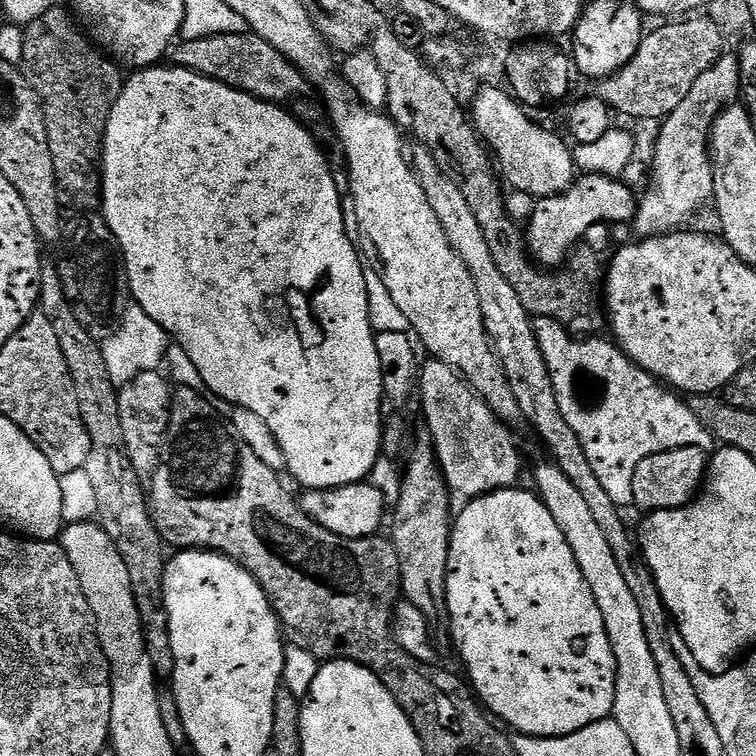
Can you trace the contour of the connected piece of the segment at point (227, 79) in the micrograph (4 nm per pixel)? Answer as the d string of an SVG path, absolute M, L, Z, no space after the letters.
M251 30L234 34L210 34L206 38L193 40L181 39L171 49L170 60L179 68L188 68L211 80L237 88L240 92L256 96L259 100L288 102L301 95L306 88L304 72L266 38L256 35Z

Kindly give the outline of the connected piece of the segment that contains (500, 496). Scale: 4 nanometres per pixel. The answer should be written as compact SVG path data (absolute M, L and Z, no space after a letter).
M520 486L499 488L496 492L488 492L485 496L469 499L465 504L468 505L466 505L461 512L459 509L459 511L455 513L454 523L452 525L450 550L448 551L448 577L446 578L446 598L448 599L446 616L449 616L449 618L452 619L452 640L456 643L456 648L460 651L460 656L464 659L465 666L468 667L469 678L467 677L467 679L470 681L471 687L474 689L481 705L483 705L497 721L505 720L505 722L513 728L511 731L521 736L565 736L566 734L574 734L578 730L582 730L586 726L590 726L599 720L609 719L609 717L613 715L613 708L615 706L616 662L614 650L612 649L610 638L607 636L606 622L603 621L603 614L599 609L598 602L596 601L586 578L583 577L583 572L578 566L578 561L570 548L566 534L562 534L558 522L556 522L553 515L550 514L550 510L547 509L547 506L545 506L535 491L531 490L531 492L523 492L523 490L520 489Z

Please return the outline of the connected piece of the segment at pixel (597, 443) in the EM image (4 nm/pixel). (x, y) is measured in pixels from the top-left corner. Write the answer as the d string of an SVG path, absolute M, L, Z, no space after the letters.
M550 316L535 317L532 325L538 346L542 346L550 378L554 382L554 394L558 398L562 418L566 418L566 422L570 422L570 430L578 434L586 450L586 458L590 458L590 466L593 467L594 474L598 474L598 482L602 482L606 494L610 494L610 502L617 504L621 510L634 505L634 470L638 470L638 462L642 462L642 458L686 446L705 450L713 447L712 429L700 420L691 403L638 367L611 339L581 338Z

